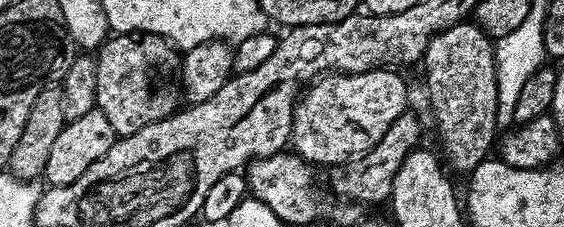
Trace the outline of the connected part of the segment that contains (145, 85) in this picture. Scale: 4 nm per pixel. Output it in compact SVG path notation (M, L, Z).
M116 34L100 47L95 55L96 71L96 109L103 112L106 120L110 120L110 128L118 136L138 132L146 124L154 124L163 118L169 118L182 106L182 86L178 81L181 55L177 47L160 34Z

